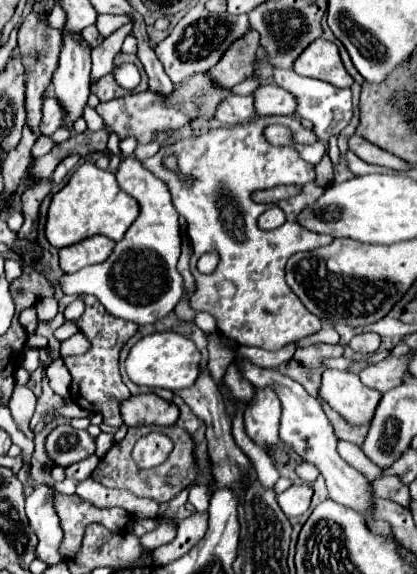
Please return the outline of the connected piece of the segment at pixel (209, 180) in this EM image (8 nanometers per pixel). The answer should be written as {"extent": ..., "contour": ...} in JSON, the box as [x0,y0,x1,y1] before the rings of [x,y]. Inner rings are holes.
{"extent":[143,116,333,352],"contour":[[[259,116],[247,124],[209,130],[203,136],[161,146],[161,150],[153,158],[143,160],[143,164],[167,184],[175,210],[187,220],[187,234],[193,246],[191,274],[195,278],[195,292],[189,302],[191,308],[215,316],[217,330],[237,344],[275,352],[321,330],[321,320],[307,312],[287,286],[285,264],[293,254],[327,246],[333,238],[307,232],[297,222],[297,214],[307,204],[315,202],[325,188],[315,186],[313,166],[299,158],[297,148],[269,144],[263,136],[269,124],[289,128],[295,144],[313,144],[317,140],[315,132],[293,116]],[[167,156],[177,158],[177,168],[181,174],[193,176],[193,184],[181,184],[177,174],[163,166]],[[279,184],[299,184],[303,190],[277,204],[255,204],[251,200],[255,190]],[[271,206],[279,206],[287,214],[287,222],[277,230],[259,230],[257,218]],[[207,252],[217,252],[219,264],[211,274],[201,274],[197,270],[197,260]]]}

